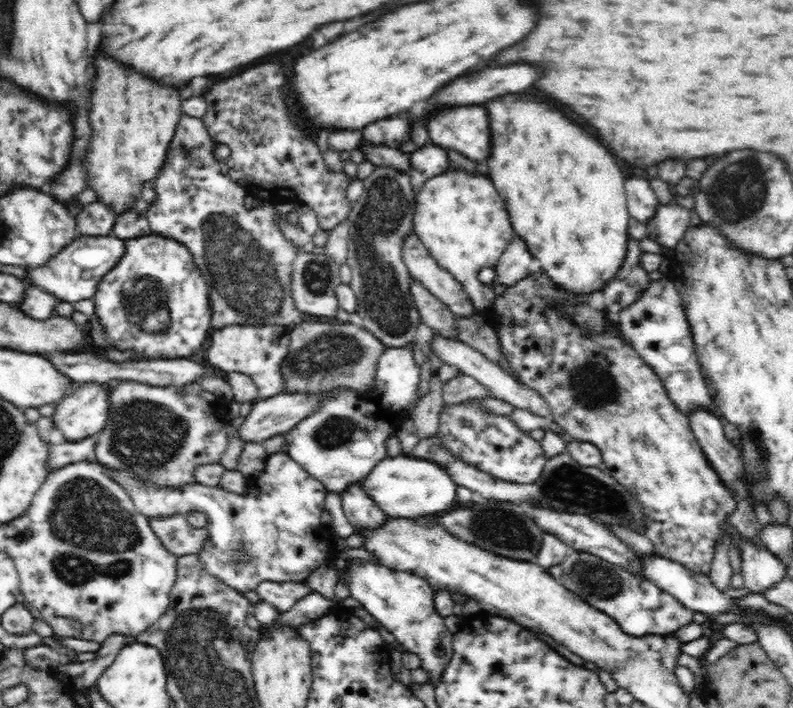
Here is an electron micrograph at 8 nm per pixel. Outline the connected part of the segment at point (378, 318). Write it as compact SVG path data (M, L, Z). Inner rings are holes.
M375 165L373 173L363 180L363 185L362 196L351 205L351 211L346 218L349 232L346 262L352 271L349 286L356 294L357 313L362 318L365 329L388 348L404 347L413 343L422 321L414 299L410 295L411 274L404 265L401 255L402 241L413 228L416 192L413 191L409 174L402 173L392 166Z

